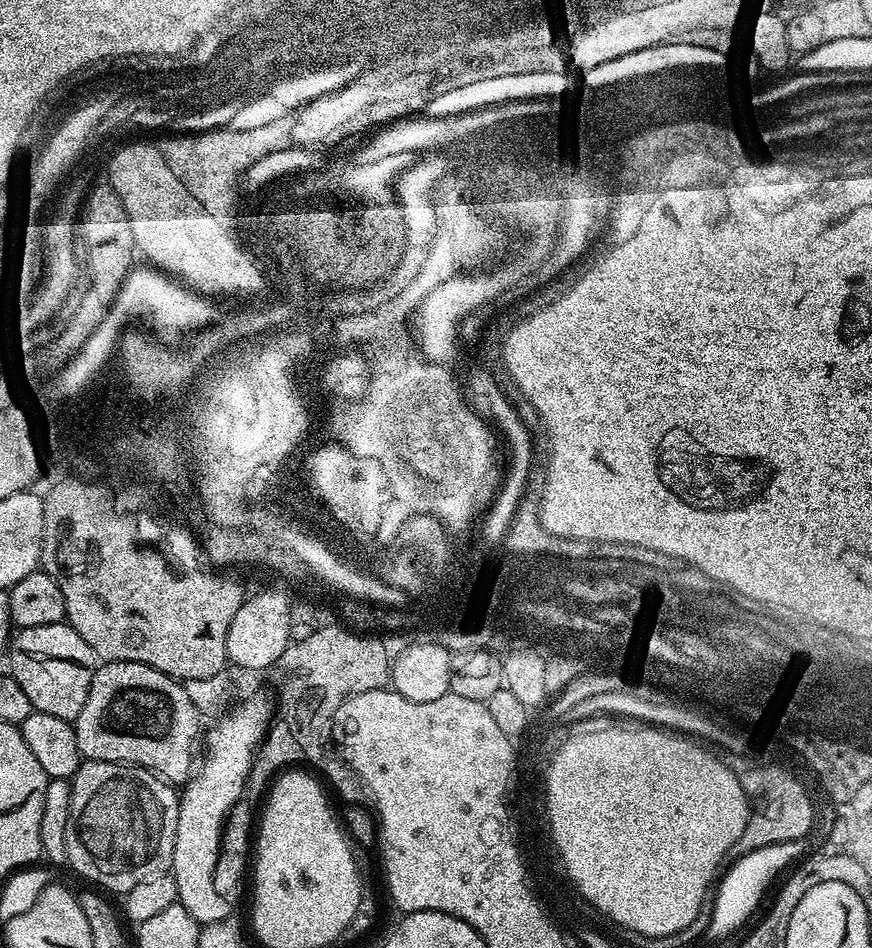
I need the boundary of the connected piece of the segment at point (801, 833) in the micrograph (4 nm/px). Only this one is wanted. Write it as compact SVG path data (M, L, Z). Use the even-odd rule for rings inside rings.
M776 768L756 770L746 776L746 785L743 788L749 798L750 813L746 830L742 832L738 842L727 850L725 856L727 863L737 862L744 855L748 855L760 847L766 847L766 845L807 837L814 824L813 810L803 784L796 781L794 776L788 776L786 772L776 770Z

